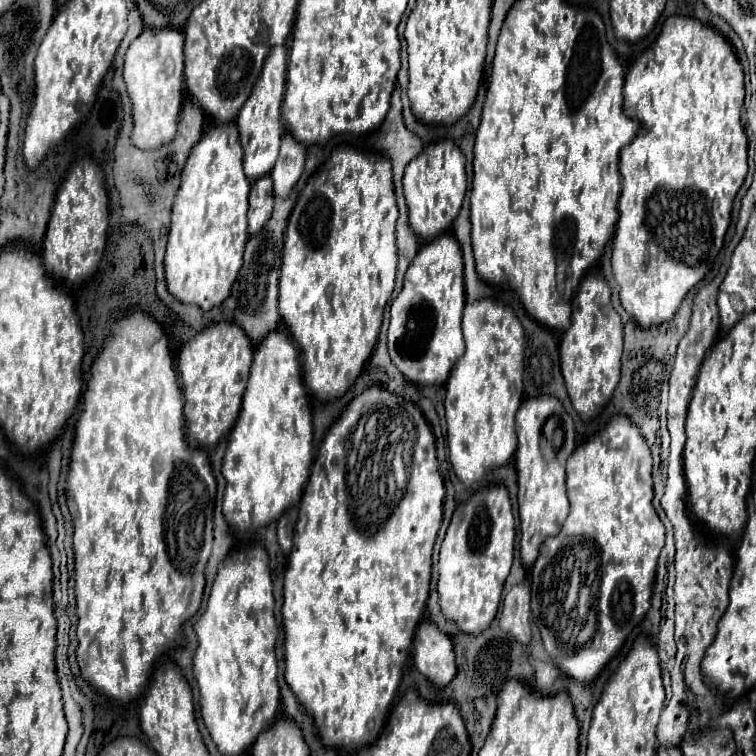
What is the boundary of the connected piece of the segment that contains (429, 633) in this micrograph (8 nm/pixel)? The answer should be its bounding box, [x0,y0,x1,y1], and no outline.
[413,618,457,686]

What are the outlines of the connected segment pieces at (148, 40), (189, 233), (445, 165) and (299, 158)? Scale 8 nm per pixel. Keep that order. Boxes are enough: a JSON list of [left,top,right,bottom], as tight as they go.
[[123,28,185,150],[165,122,249,310],[403,140,467,242],[271,132,305,198]]

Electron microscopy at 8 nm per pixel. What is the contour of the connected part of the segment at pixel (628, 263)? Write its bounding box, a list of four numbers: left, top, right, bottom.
[613,16,747,328]

